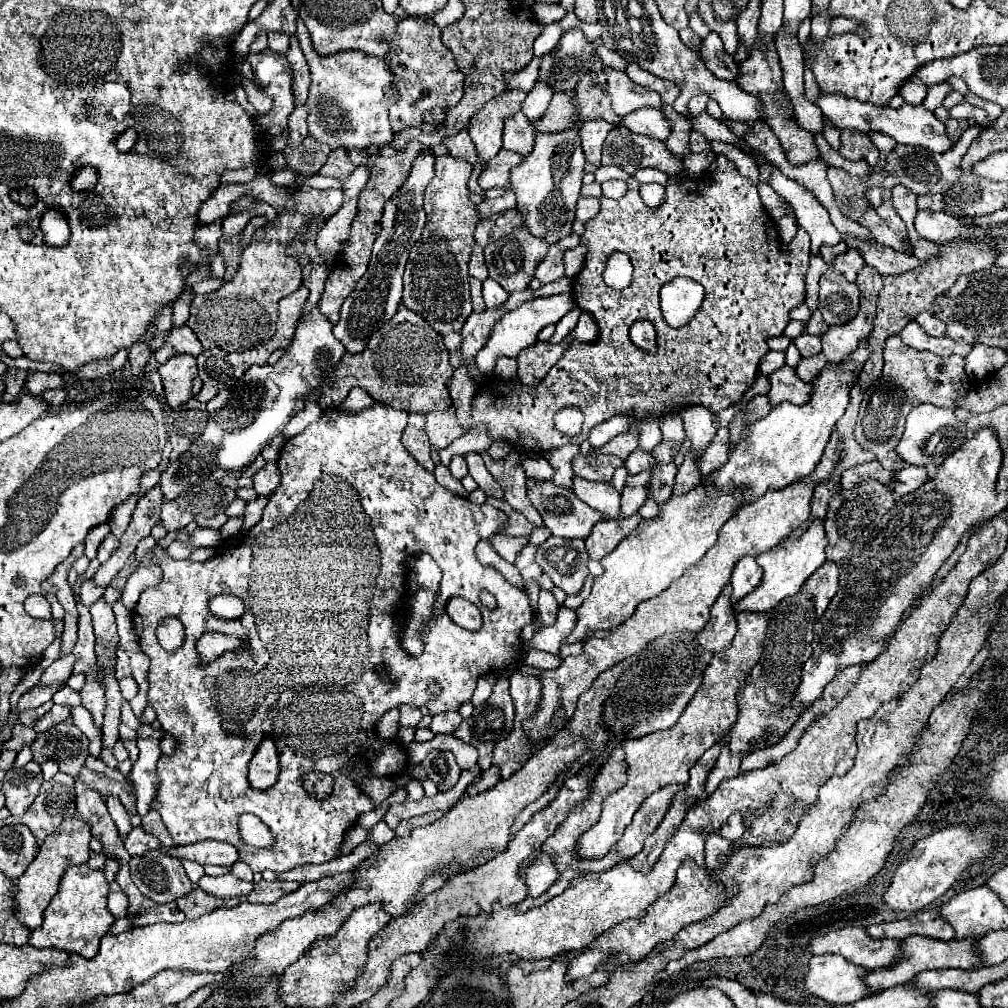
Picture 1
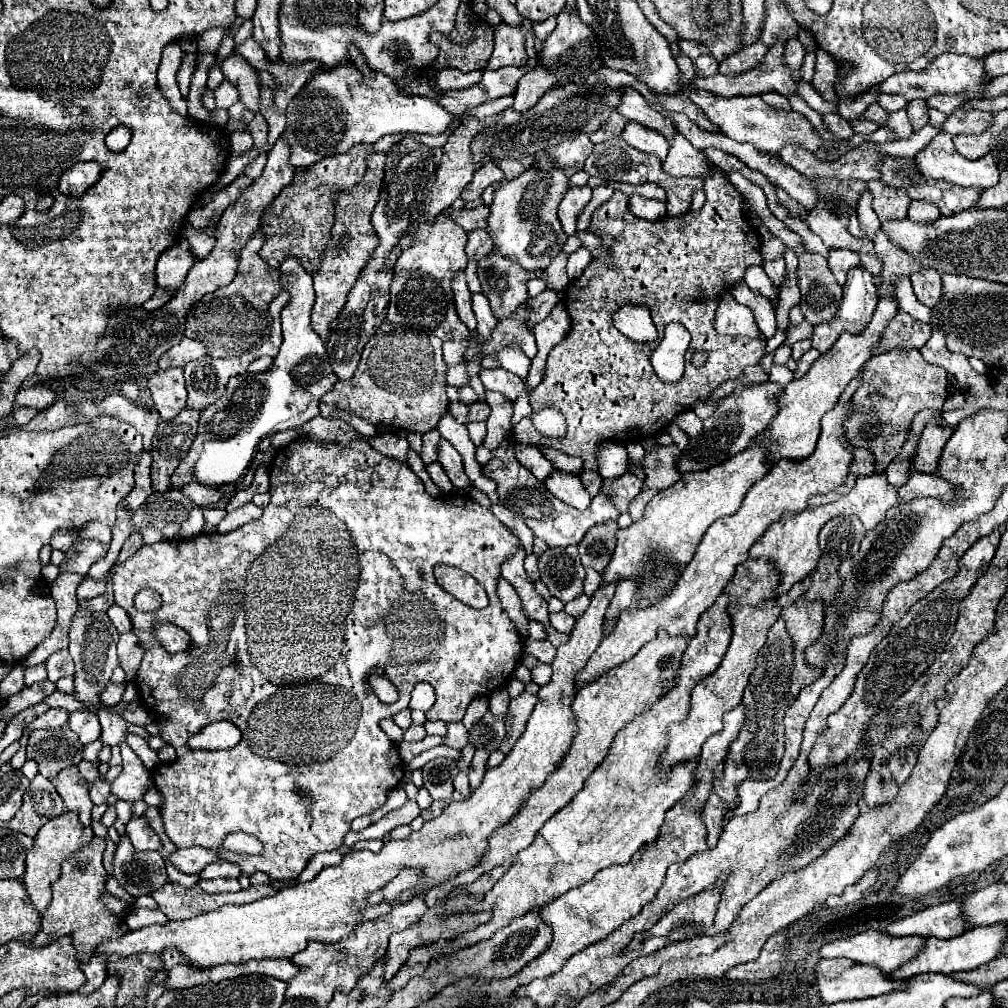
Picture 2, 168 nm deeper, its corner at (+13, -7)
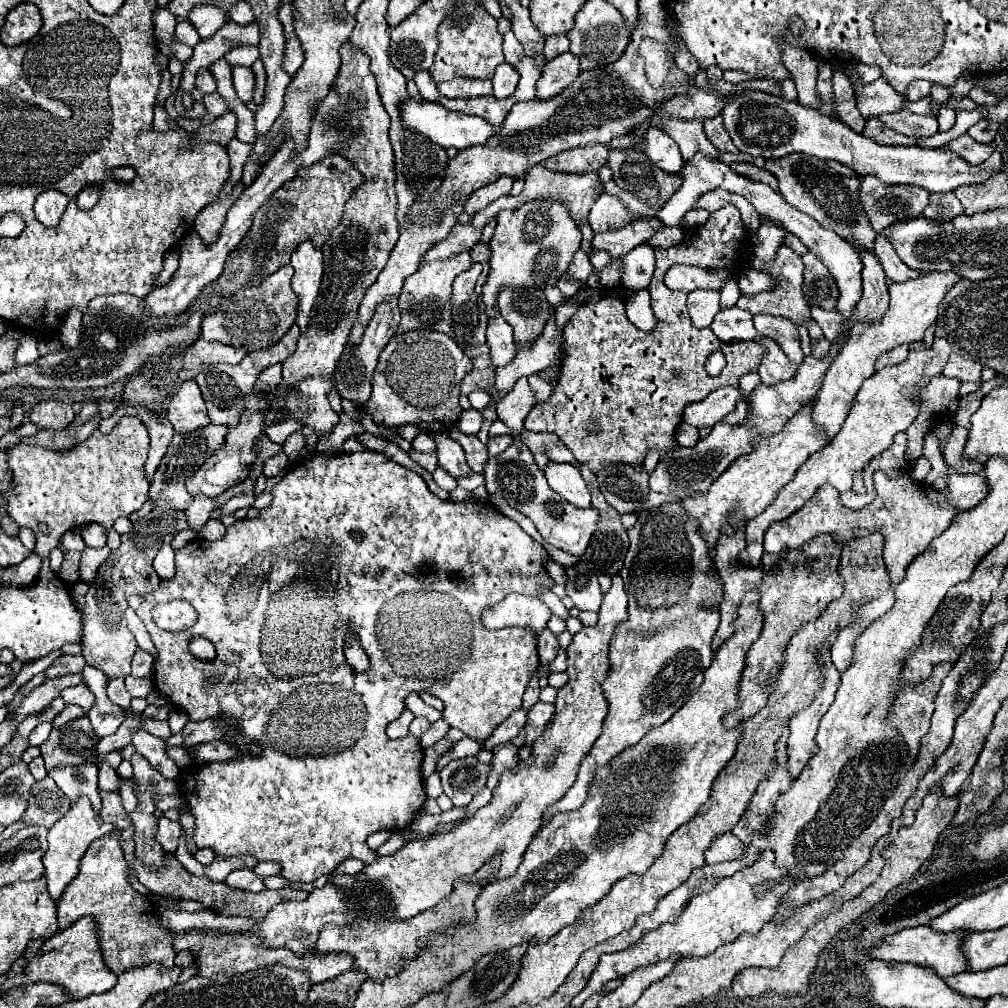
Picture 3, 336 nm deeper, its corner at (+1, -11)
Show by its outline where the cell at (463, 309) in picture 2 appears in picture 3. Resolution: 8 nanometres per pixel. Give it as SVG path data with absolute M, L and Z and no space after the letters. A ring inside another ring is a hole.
M473 264L469 270L461 272L455 278L451 292L455 340L467 346L485 344L487 314L483 300L475 294L475 282L479 274L481 274L481 264Z

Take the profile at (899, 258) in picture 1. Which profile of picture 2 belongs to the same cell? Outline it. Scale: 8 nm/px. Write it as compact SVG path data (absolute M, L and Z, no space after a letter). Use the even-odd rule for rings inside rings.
M813 178L811 180L813 188L817 188L817 192L821 194L815 210L809 210L807 212L807 224L809 228L821 236L821 240L829 246L829 248L847 248L847 250L853 250L857 252L857 256L861 258L861 266L865 270L869 270L873 276L877 276L883 268L879 256L875 254L873 250L873 242L871 240L865 240L865 238L853 238L849 232L847 232L847 208L849 206L855 206L861 192L867 188L867 182L861 182L861 180L849 180L849 182L841 182L841 180L817 180Z

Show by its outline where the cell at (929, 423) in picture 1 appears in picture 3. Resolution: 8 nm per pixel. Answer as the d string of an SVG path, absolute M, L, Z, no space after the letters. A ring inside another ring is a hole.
M957 426L947 444L945 444L945 450L943 450L943 458L945 462L955 470L955 472L961 472L961 474L967 474L967 472L981 472L985 470L985 464L981 464L979 460L969 460L965 456L965 442L967 442L967 428L963 426Z

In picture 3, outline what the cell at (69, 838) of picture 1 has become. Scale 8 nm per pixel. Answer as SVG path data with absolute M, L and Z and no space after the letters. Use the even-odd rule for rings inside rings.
M81 796L71 808L69 812L57 820L53 824L53 828L49 830L49 848L43 856L43 864L45 864L45 878L47 878L47 890L49 894L53 896L53 900L59 900L59 896L63 894L65 886L79 874L79 860L83 858L85 850L89 848L89 844L99 838L99 836L105 836L113 830L115 826L113 824L107 824L101 820L101 816L93 810L91 802L87 796Z

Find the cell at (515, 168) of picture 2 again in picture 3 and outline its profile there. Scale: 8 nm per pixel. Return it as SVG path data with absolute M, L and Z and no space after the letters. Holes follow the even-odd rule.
M541 164L533 166L527 174L525 174L525 190L515 196L515 198L509 198L509 200L497 200L491 204L491 210L481 210L477 212L473 218L471 218L471 224L473 226L479 226L483 228L487 222L491 222L501 210L515 210L519 208L521 204L525 202L531 202L531 200L543 200L543 198L549 198L549 200L561 200L565 204L565 208L569 210L571 218L581 224L581 220L587 218L589 210L591 210L591 204L599 198L599 194L603 192L603 184L599 180L599 174L597 172L583 172L583 174L565 174L565 172L551 172L547 168L543 168Z

